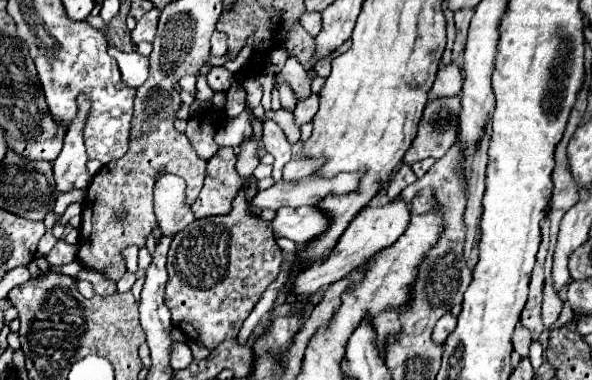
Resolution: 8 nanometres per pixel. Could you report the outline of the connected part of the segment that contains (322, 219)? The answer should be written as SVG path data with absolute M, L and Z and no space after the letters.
M282 207L276 211L272 229L276 237L288 237L298 245L306 245L330 227L328 215L318 207Z

